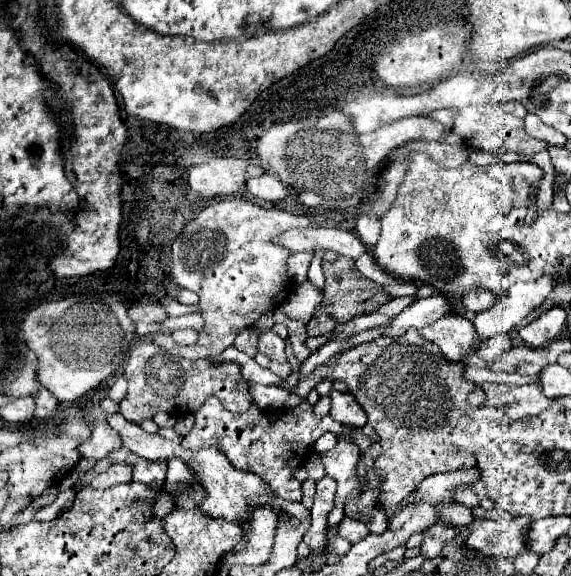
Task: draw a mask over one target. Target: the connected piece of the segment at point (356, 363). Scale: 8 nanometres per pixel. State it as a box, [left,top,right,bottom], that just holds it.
[211,330,551,506]

